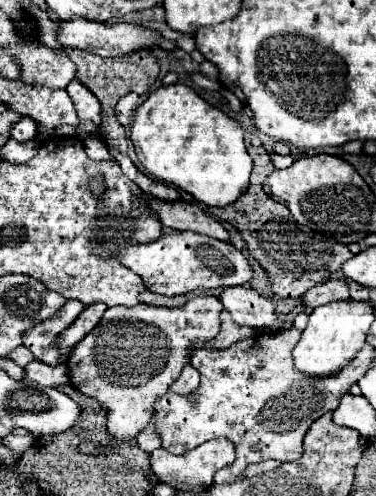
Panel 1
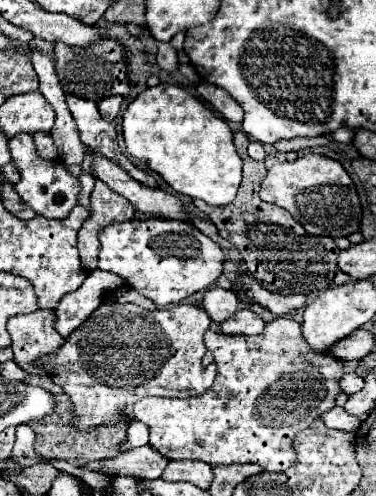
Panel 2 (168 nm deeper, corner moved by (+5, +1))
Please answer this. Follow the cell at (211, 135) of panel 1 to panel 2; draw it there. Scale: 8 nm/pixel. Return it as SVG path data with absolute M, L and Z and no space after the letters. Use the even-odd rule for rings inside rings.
M159 84L155 88L143 90L125 110L123 114L123 138L127 152L141 162L147 162L147 166L157 172L175 192L201 198L207 204L213 206L225 206L229 204L237 188L241 184L241 158L235 152L233 146L233 132L225 120L215 116L213 110L209 110L205 104L201 104L195 96L185 92L179 86L171 84Z

